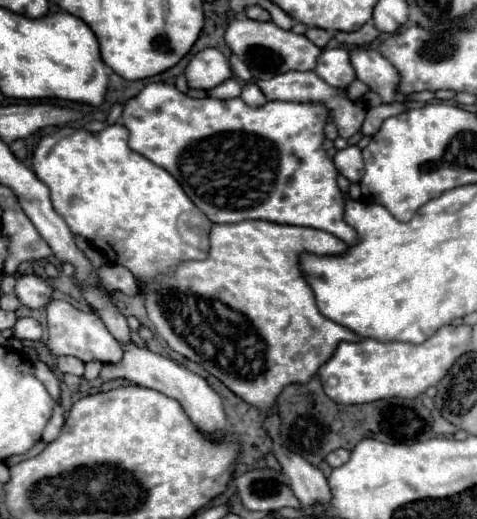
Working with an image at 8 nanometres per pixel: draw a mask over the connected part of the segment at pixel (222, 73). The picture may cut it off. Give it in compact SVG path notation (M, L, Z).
M217 49L199 51L185 69L187 85L193 89L213 89L231 77L231 67L225 55Z

